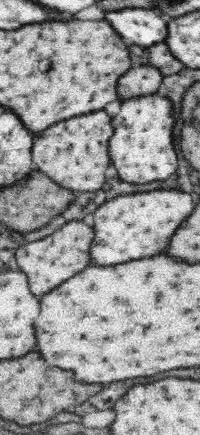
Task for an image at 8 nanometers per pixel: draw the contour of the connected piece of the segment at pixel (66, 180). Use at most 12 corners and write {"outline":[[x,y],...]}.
{"outline":[[105,111],[59,121],[33,161],[65,189],[97,191],[111,163]]}

